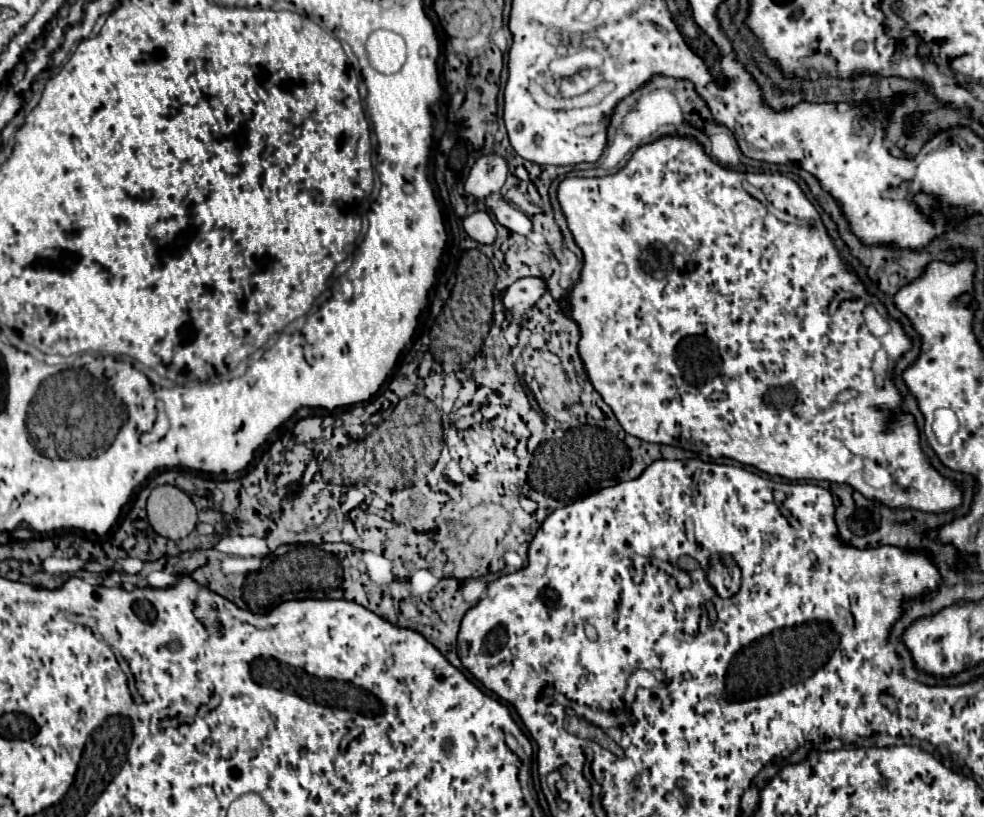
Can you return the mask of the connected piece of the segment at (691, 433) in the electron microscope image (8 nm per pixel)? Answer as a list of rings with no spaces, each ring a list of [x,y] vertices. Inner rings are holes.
[[[662,137],[650,145],[642,145],[634,151],[632,159],[614,175],[606,177],[570,177],[564,179],[558,187],[558,201],[568,219],[568,227],[584,251],[584,269],[582,277],[570,293],[570,313],[574,321],[582,329],[582,339],[578,343],[580,357],[584,361],[586,373],[594,385],[594,389],[602,395],[602,399],[614,411],[618,423],[624,427],[628,435],[634,435],[648,443],[662,443],[662,445],[676,445],[688,451],[696,451],[710,459],[734,459],[742,465],[756,467],[768,475],[780,475],[786,479],[828,479],[836,483],[846,483],[858,489],[864,497],[882,501],[888,507],[912,507],[928,513],[940,513],[948,509],[956,509],[962,503],[962,495],[956,489],[954,481],[942,477],[926,459],[918,443],[918,429],[910,415],[900,415],[900,419],[888,423],[886,413],[900,411],[900,395],[892,381],[878,379],[872,369],[872,359],[876,351],[886,351],[888,359],[896,363],[904,351],[910,349],[910,339],[904,333],[902,325],[894,321],[894,333],[886,333],[882,337],[874,337],[862,317],[862,309],[876,301],[872,295],[866,293],[864,285],[858,283],[856,275],[850,267],[842,261],[840,253],[836,251],[832,239],[828,237],[824,225],[820,223],[820,215],[814,205],[806,199],[802,189],[788,179],[786,175],[772,175],[772,173],[738,173],[716,165],[690,137]],[[748,181],[752,187],[758,187],[766,199],[780,211],[786,211],[794,219],[810,219],[814,221],[812,227],[800,225],[786,225],[778,217],[770,215],[770,211],[756,201],[742,183]],[[844,291],[848,299],[840,301],[838,307],[832,311],[830,303],[834,297]],[[870,459],[876,465],[884,467],[892,475],[892,483],[886,487],[872,487],[864,479],[864,461]]]

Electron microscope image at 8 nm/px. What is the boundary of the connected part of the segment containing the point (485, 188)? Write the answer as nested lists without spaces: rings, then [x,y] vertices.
[[[482,155],[474,163],[464,187],[470,195],[484,199],[490,193],[500,191],[500,187],[506,181],[506,175],[508,175],[508,163],[500,155]]]

